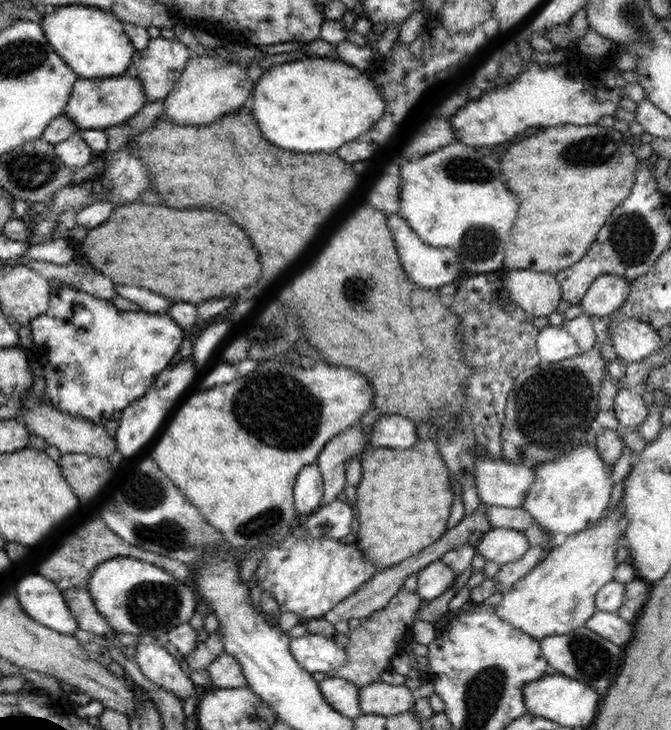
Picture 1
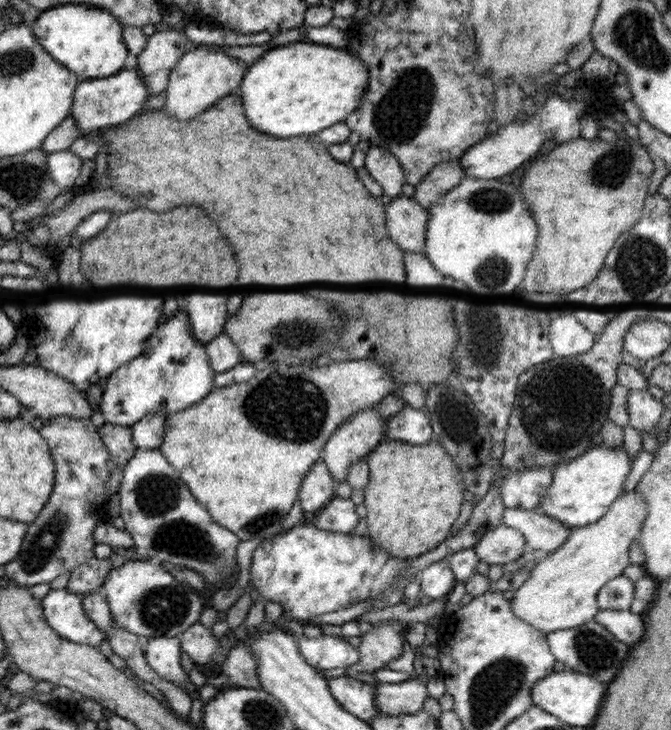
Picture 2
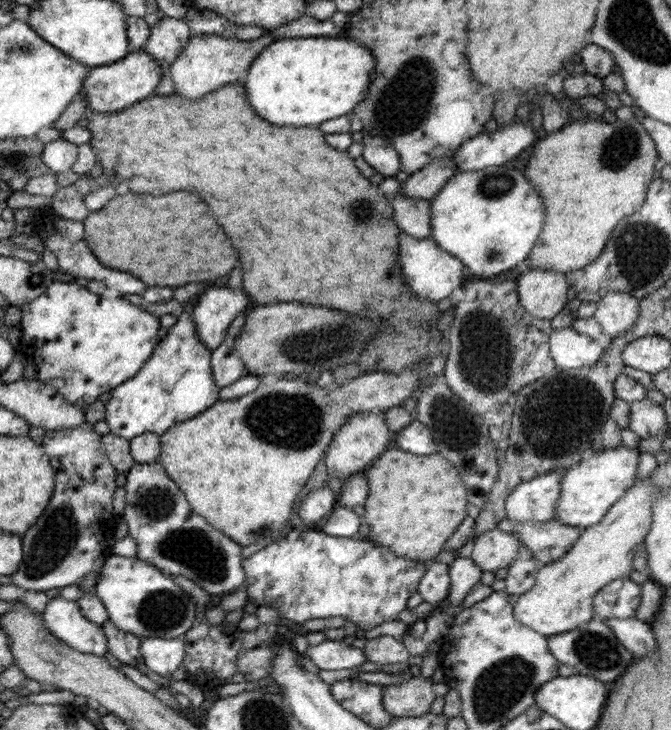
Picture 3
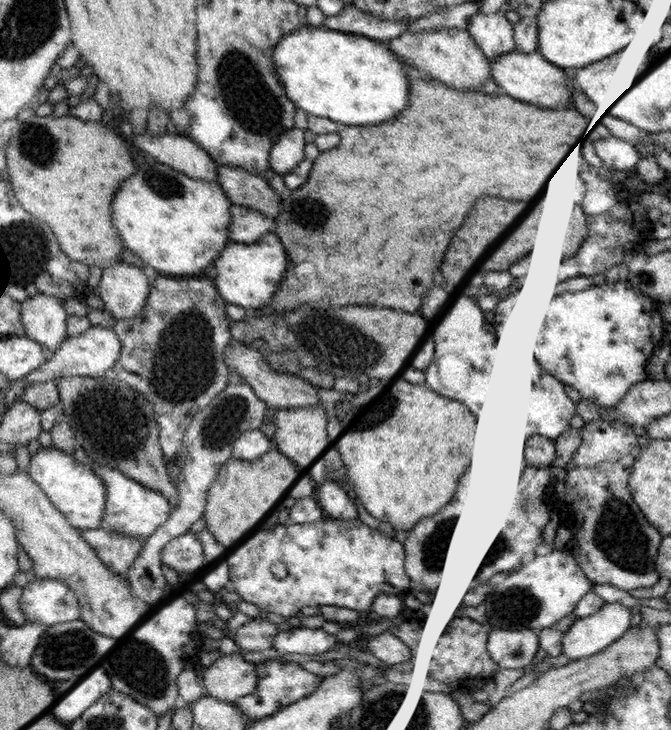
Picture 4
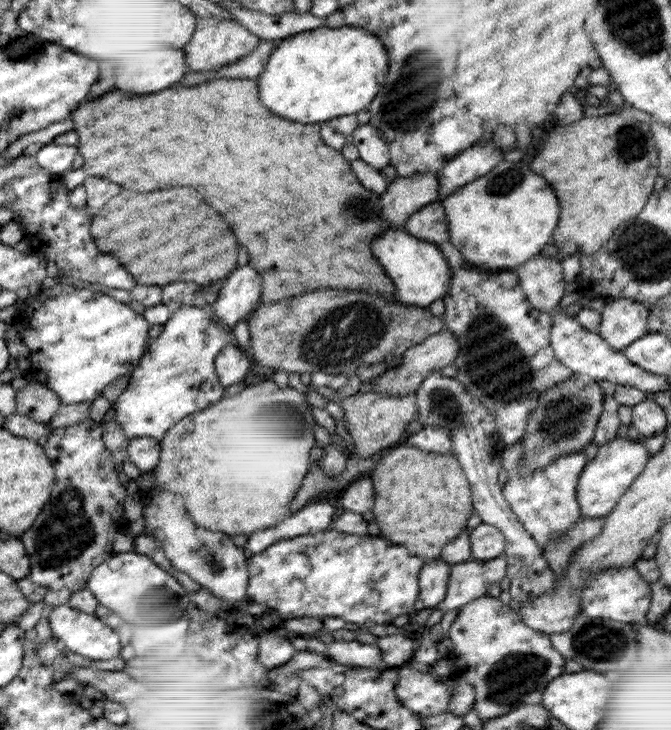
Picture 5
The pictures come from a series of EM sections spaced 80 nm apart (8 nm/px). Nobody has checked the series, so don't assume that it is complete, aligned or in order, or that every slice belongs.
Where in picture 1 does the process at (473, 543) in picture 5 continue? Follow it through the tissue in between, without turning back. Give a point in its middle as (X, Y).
(500, 545)

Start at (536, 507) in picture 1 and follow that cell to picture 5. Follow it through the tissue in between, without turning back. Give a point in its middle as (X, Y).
(606, 479)

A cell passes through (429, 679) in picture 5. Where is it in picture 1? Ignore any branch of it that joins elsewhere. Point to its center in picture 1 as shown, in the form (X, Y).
(382, 699)

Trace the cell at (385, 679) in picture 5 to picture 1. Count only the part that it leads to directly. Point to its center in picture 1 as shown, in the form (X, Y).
(344, 695)

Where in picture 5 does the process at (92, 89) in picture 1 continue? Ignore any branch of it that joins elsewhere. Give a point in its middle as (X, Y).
(158, 68)

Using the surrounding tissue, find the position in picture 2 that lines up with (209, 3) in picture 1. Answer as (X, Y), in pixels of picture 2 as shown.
(199, 0)

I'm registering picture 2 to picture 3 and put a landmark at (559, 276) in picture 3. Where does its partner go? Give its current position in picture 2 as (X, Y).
(559, 293)

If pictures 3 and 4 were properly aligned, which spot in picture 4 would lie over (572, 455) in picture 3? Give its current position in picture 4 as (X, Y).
(101, 462)

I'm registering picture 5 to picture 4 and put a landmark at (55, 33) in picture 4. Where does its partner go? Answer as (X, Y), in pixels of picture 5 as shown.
(608, 35)

